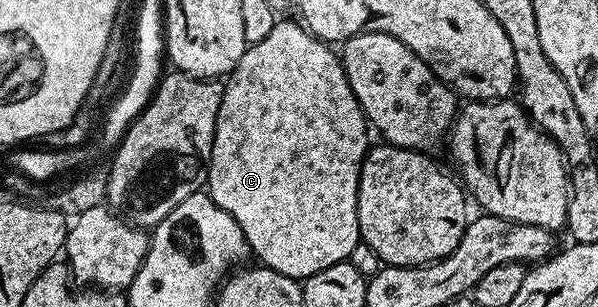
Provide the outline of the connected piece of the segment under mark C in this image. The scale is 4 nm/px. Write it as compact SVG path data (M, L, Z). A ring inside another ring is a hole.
M276 20L273 31L261 39L261 43L248 45L241 55L237 67L226 78L222 86L223 98L217 111L217 123L212 139L210 164L207 167L206 192L241 227L247 240L247 248L252 254L260 257L266 268L277 271L281 275L289 275L296 279L306 279L317 275L317 271L325 271L325 267L333 267L337 263L348 260L353 251L361 243L359 220L357 219L357 195L359 194L359 176L363 161L367 157L369 142L369 122L363 115L363 109L357 103L353 91L349 87L349 79L343 70L343 63L338 52L335 53L330 44L319 40L314 33L308 31L298 20Z

